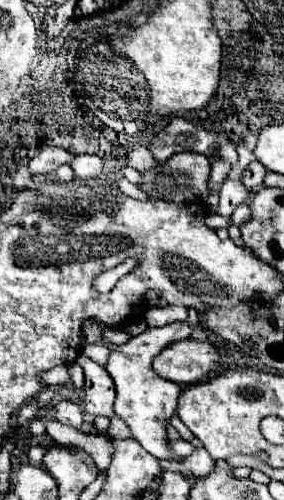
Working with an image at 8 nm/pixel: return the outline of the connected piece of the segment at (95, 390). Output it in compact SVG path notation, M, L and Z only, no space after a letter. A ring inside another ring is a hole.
M85 354L77 358L77 364L85 370L85 400L83 400L84 423L79 430L90 434L93 430L93 421L97 416L113 418L113 402L115 402L115 390L113 380L109 378L107 370L99 366L97 362L89 360Z

